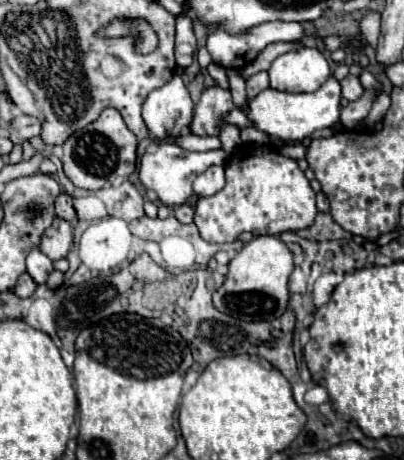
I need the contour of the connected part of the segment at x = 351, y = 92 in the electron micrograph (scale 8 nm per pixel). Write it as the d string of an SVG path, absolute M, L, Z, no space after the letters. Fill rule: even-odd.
M347 75L343 81L341 81L341 87L343 87L343 97L347 99L347 101L355 101L355 99L359 99L361 95L363 95L363 85L359 83L359 77L355 77L355 75Z

